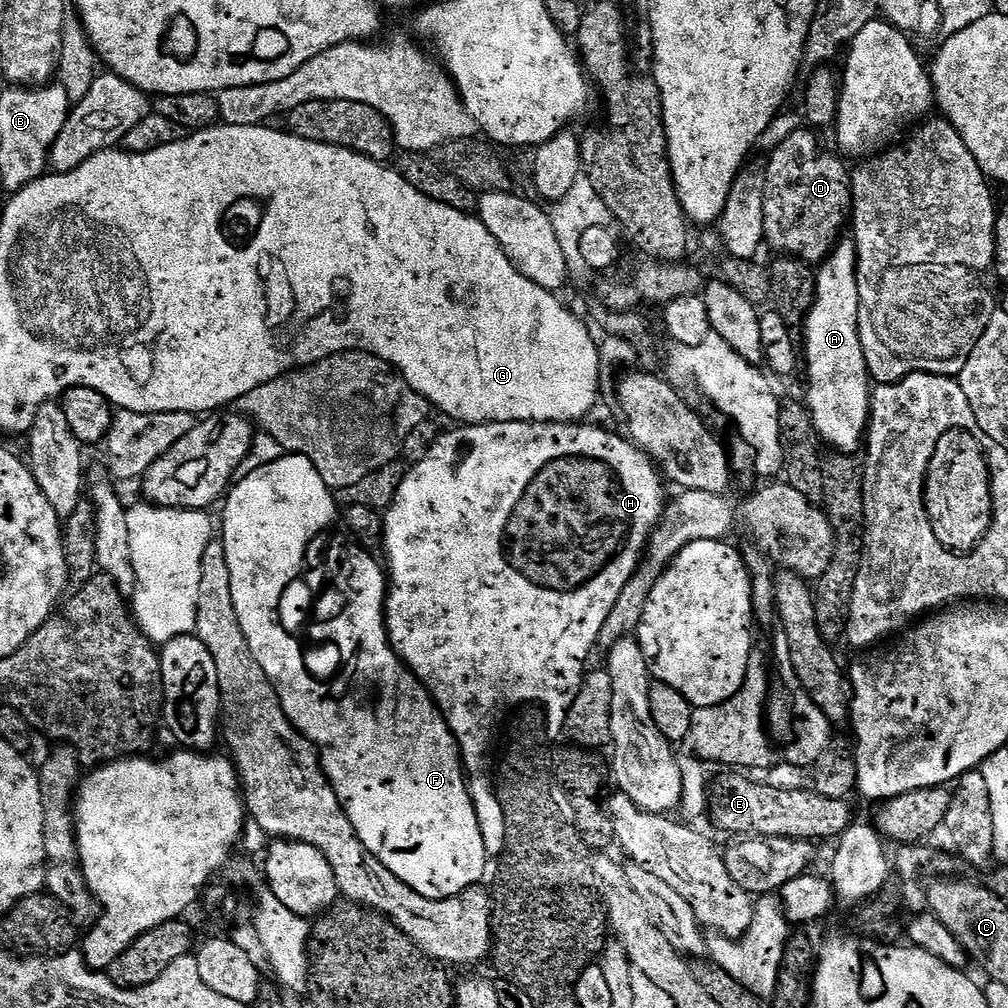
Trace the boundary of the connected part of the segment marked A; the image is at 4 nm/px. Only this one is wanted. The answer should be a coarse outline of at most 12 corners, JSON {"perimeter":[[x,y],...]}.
{"perimeter":[[856,242],[816,272],[802,321],[806,407],[832,450],[861,447],[870,377]]}

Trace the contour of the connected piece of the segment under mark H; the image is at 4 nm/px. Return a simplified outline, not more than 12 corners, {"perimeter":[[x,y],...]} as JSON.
{"perimeter":[[589,422],[437,435],[383,513],[388,641],[460,747],[563,733],[666,507]]}

